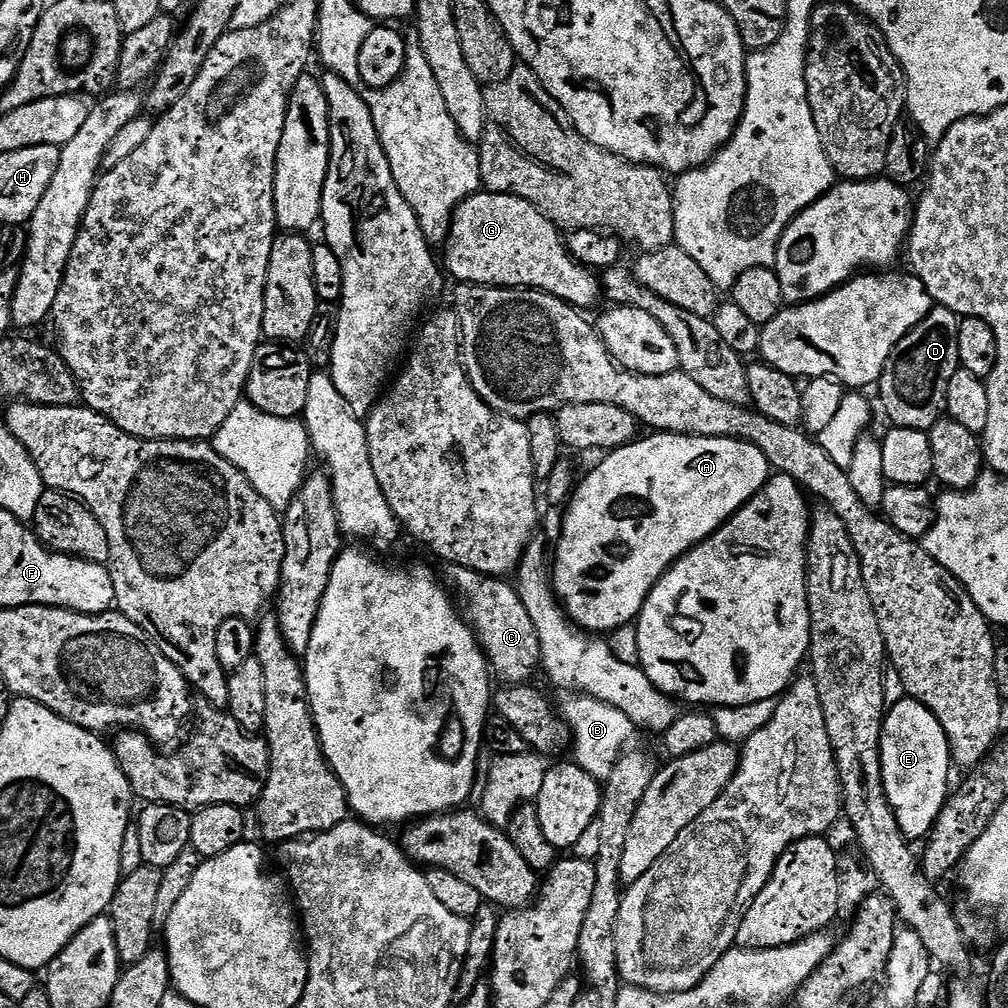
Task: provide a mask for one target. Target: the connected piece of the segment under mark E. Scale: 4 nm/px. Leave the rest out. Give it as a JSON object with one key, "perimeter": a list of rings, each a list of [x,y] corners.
{"perimeter":[[[905,696],[885,713],[880,757],[883,786],[899,828],[910,842],[925,839],[950,795],[950,766],[954,761],[945,728],[924,703]]]}

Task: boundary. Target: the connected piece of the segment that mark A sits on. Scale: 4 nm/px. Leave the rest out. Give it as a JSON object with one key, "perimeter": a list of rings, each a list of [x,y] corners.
{"perimeter":[[[656,432],[641,435],[632,441],[631,444],[623,444],[621,448],[611,449],[608,456],[584,481],[575,485],[570,499],[567,501],[564,511],[564,525],[561,536],[554,544],[554,559],[551,561],[552,589],[556,599],[563,605],[568,620],[577,627],[591,634],[611,634],[624,624],[631,624],[639,617],[648,601],[649,594],[654,586],[664,577],[665,572],[688,551],[700,544],[708,536],[715,534],[724,523],[736,513],[736,511],[770,479],[770,465],[766,454],[758,446],[754,446],[749,440],[735,440],[729,436],[681,436],[679,432]]]}

